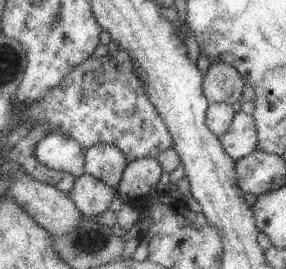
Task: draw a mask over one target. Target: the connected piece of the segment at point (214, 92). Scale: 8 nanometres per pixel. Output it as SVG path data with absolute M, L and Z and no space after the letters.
M226 62L211 63L203 80L203 91L209 104L224 102L233 105L242 101L245 80L236 67Z

